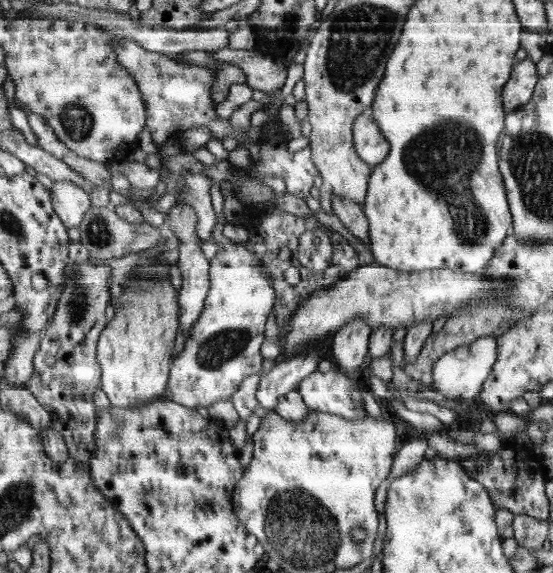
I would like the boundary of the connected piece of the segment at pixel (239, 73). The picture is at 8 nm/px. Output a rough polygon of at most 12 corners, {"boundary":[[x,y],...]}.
{"boundary":[[188,51],[188,65],[220,65],[212,93],[216,105],[230,99],[234,85],[248,85],[242,67],[214,61],[212,53]]}

